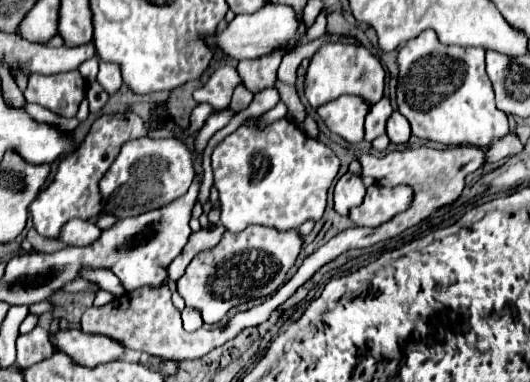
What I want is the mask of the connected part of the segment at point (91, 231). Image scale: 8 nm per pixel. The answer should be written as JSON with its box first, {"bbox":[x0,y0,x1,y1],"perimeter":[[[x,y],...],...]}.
{"bbox":[59,220,99,246],"perimeter":[[[69,220],[59,232],[59,240],[67,246],[87,246],[99,238],[99,228],[93,220]]]}

